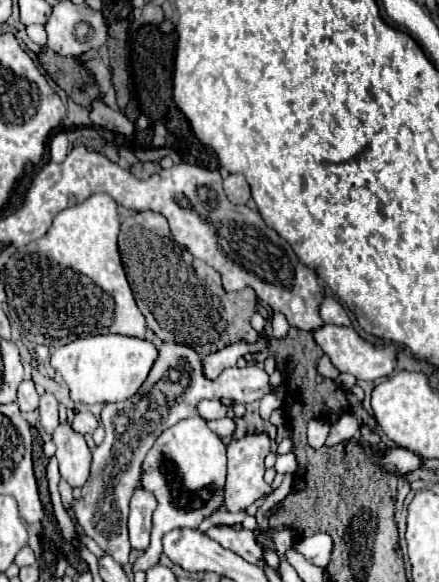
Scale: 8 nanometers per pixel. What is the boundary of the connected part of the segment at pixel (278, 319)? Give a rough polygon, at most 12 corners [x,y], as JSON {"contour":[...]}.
{"contour":[[275,312],[270,322],[274,338],[285,338],[290,325]]}

